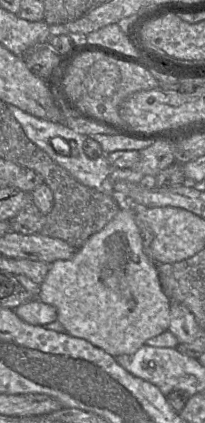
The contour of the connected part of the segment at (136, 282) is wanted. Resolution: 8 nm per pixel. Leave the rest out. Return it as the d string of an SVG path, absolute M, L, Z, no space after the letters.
M124 203L116 216L102 230L90 236L85 243L77 249L73 257L67 260L56 260L50 264L47 276L40 285L37 298L57 309L57 321L63 325L67 334L87 340L93 345L103 349L114 358L119 355L134 354L148 339L167 331L169 328L170 299L163 291L156 267L157 264L144 250L143 238L136 221L135 208L130 203Z

